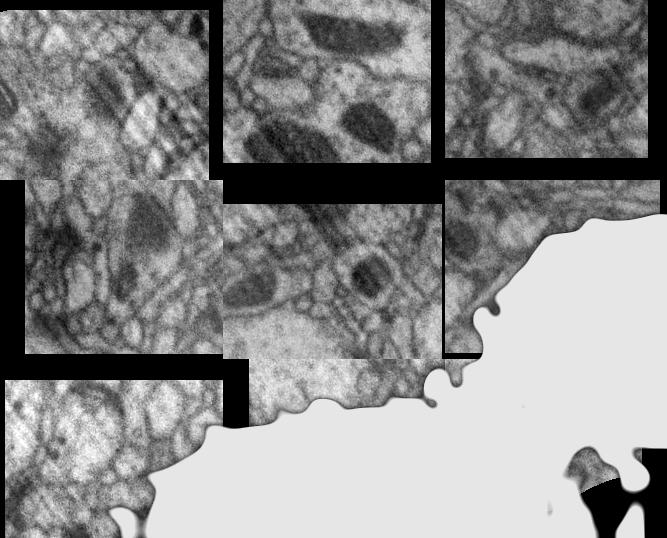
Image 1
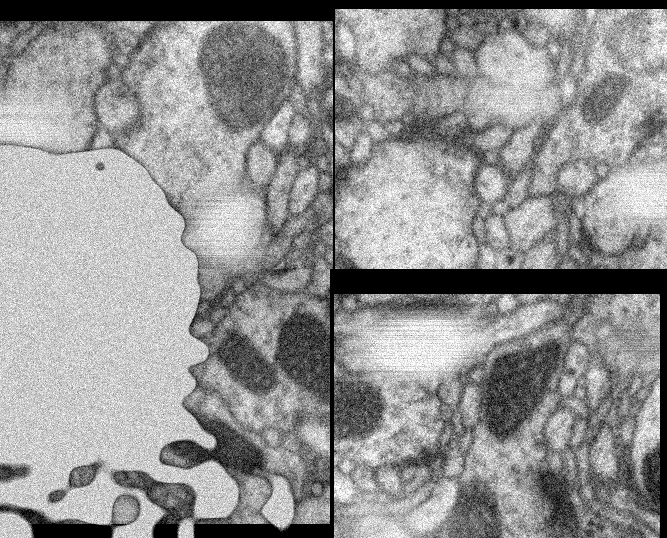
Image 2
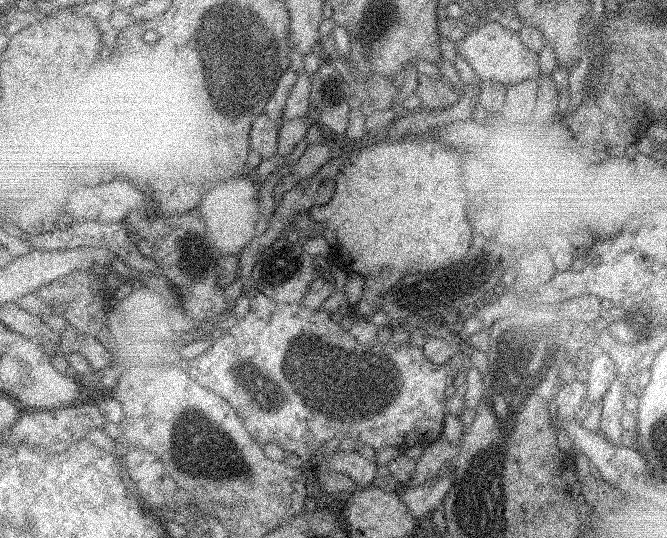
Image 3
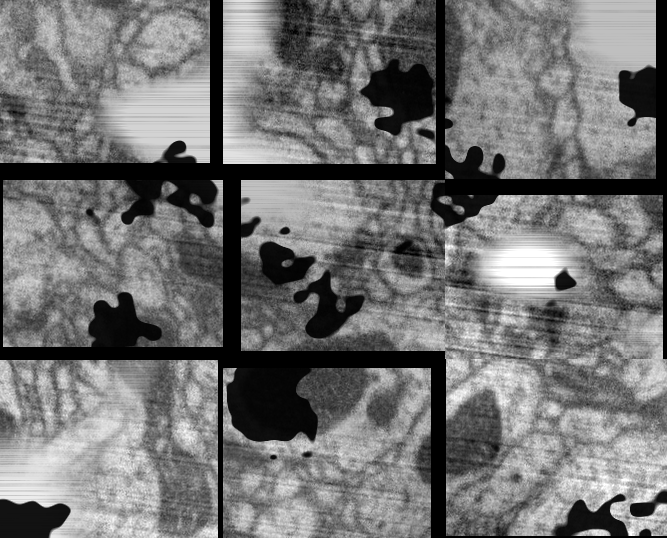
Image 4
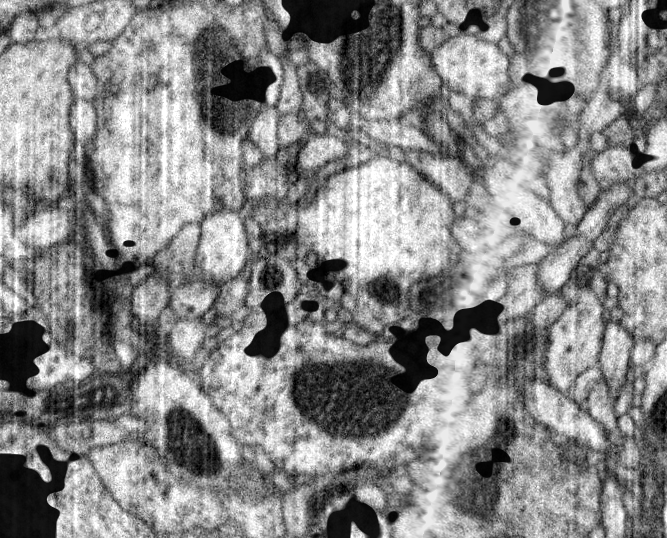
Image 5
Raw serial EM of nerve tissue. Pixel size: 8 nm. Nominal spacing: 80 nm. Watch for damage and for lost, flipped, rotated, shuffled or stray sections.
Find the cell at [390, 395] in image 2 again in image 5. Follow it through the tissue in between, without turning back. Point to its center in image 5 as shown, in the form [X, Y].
[318, 406]

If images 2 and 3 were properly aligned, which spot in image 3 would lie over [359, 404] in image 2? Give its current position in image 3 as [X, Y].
[367, 379]

